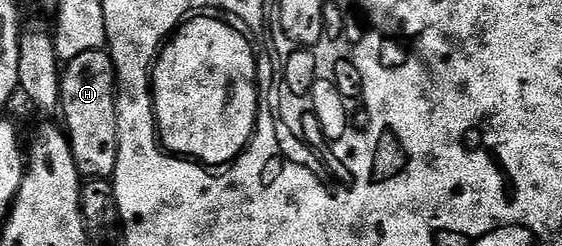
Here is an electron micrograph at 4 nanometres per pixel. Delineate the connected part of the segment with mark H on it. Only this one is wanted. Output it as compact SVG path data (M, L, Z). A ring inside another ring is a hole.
M89 50L85 54L77 54L77 58L62 65L59 77L59 102L64 120L62 123L65 125L73 162L80 177L114 177L117 162L116 91L115 63L106 51Z

